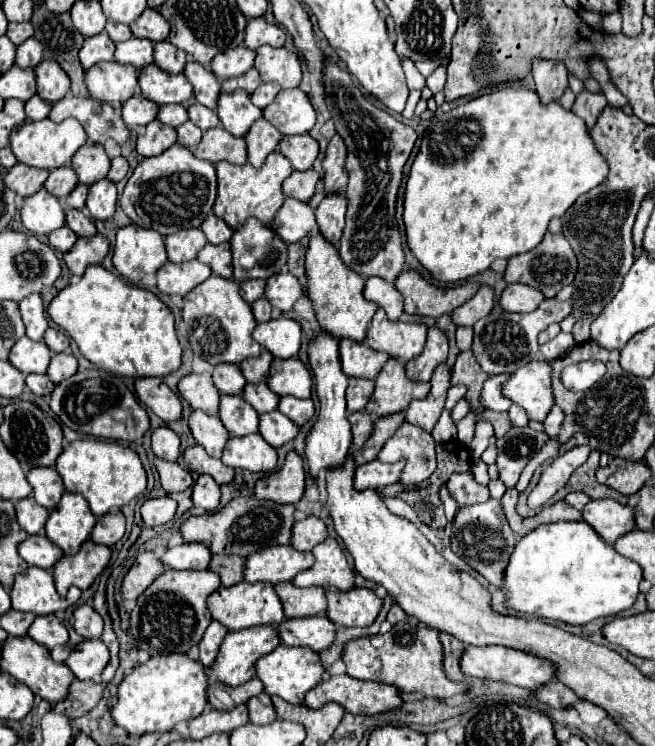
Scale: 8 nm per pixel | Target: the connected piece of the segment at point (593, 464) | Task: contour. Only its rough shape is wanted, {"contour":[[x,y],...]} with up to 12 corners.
{"contour":[[600,451],[572,473],[546,505],[554,505],[572,491],[590,499],[610,497],[626,505],[628,497],[596,481]]}

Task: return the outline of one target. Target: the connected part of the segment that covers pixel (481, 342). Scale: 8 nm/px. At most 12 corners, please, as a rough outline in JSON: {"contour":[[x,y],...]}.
{"contour":[[546,299],[532,313],[496,307],[474,325],[472,351],[490,373],[538,357],[538,333],[570,315]]}

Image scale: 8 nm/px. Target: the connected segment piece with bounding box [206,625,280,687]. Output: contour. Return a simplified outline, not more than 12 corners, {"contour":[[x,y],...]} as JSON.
{"contour":[[276,627],[230,631],[208,677],[230,687],[280,645]]}

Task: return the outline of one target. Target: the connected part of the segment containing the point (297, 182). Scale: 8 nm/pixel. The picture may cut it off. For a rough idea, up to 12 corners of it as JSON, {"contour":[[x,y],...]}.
{"contour":[[294,171],[282,185],[286,197],[308,201],[320,175]]}

